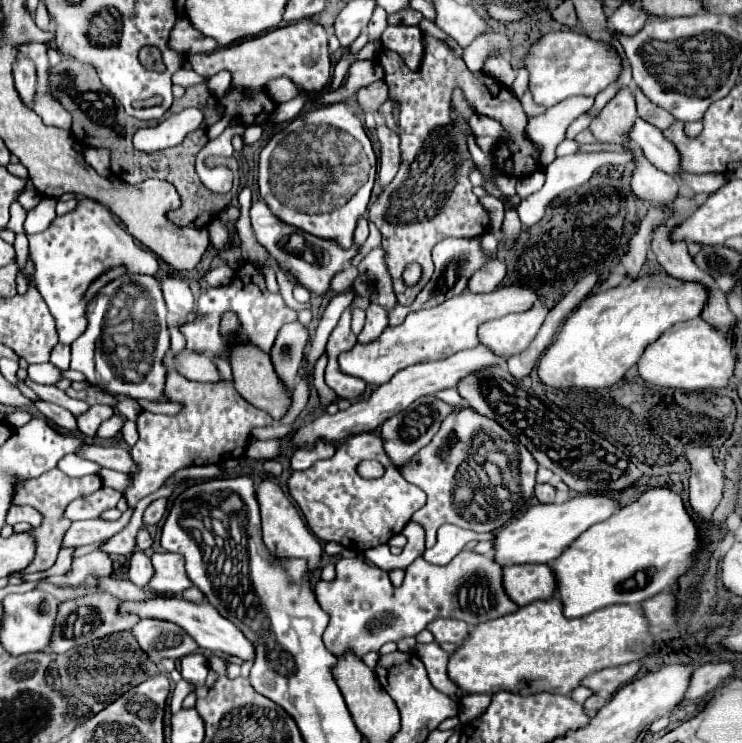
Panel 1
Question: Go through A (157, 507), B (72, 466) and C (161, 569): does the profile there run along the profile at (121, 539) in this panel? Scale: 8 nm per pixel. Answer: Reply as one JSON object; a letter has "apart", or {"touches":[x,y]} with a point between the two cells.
{"A":{"touches":[149,504]},"B":"apart","C":"apart"}

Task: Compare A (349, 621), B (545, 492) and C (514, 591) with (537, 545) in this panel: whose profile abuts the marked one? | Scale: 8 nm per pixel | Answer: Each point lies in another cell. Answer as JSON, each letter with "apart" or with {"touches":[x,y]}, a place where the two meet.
{"A":{"touches":[497,560]},"B":{"touches":[544,502]},"C":{"touches":[527,562]}}

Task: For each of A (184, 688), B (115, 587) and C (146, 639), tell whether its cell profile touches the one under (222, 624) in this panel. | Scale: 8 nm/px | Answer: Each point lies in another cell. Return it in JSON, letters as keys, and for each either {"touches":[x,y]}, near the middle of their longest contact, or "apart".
{"A":"apart","B":{"touches":[141,602]},"C":{"touches":[177,624]}}

